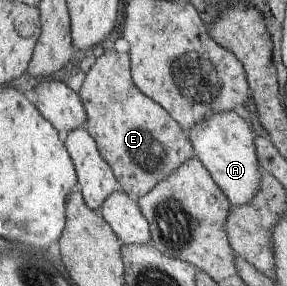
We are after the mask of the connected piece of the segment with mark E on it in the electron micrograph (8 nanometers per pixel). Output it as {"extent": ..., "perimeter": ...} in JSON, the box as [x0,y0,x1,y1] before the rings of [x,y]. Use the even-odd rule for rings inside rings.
{"extent":[79,48,194,199],"perimeter":[[[113,48],[106,50],[96,58],[79,94],[88,113],[86,129],[96,139],[101,155],[113,168],[122,189],[131,197],[139,199],[139,197],[147,195],[158,183],[171,175],[179,165],[194,156],[187,132],[180,128],[180,125],[160,103],[157,103],[152,97],[147,97],[135,85],[132,76],[132,59],[129,53],[117,52]]]}

